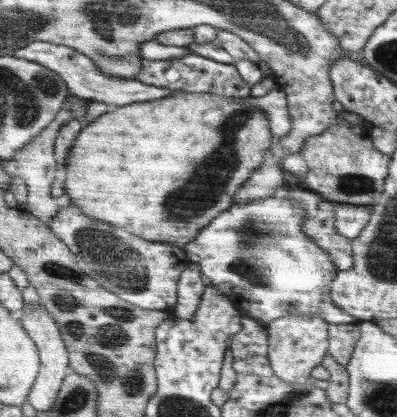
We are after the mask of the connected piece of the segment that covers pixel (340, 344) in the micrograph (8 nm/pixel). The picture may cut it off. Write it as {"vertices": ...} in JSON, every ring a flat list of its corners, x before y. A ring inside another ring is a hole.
{"vertices":[[358,322,347,324,329,324,328,354,342,366,347,366,352,359,353,351,360,340,361,331]]}

